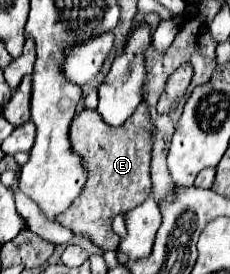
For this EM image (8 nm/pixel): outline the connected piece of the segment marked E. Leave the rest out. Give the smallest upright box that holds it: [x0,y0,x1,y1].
[59,102,155,250]

